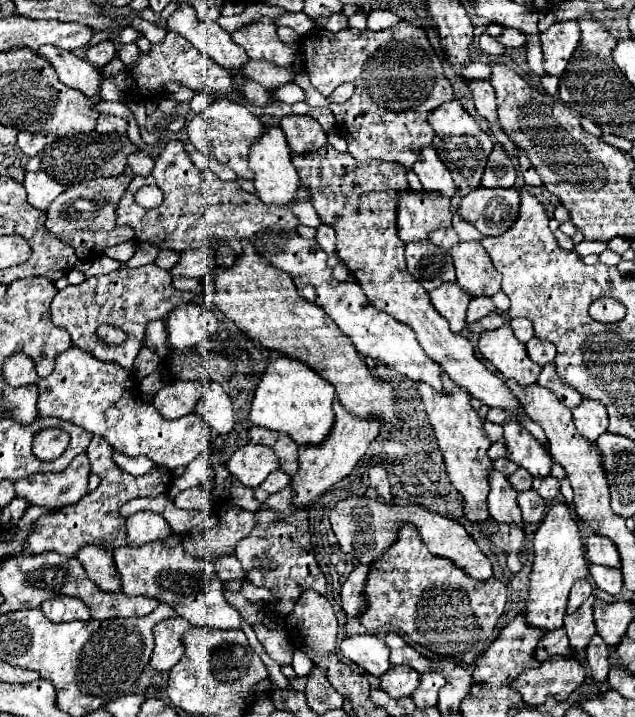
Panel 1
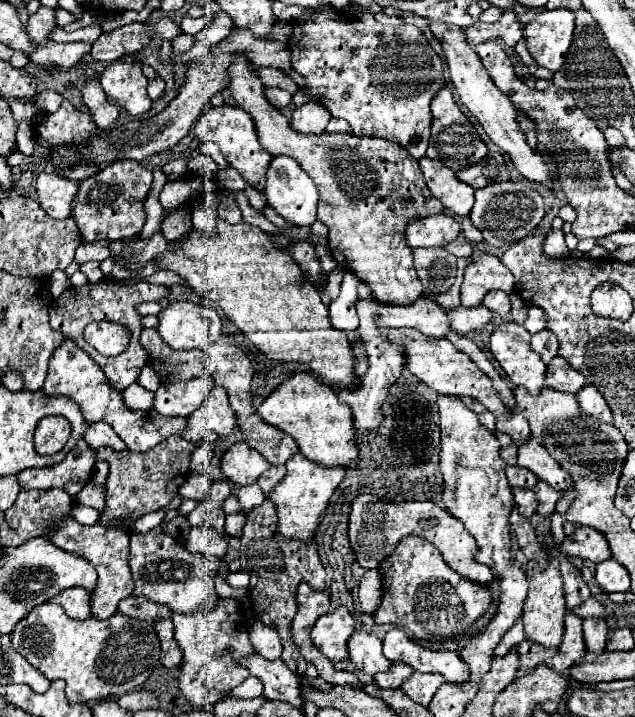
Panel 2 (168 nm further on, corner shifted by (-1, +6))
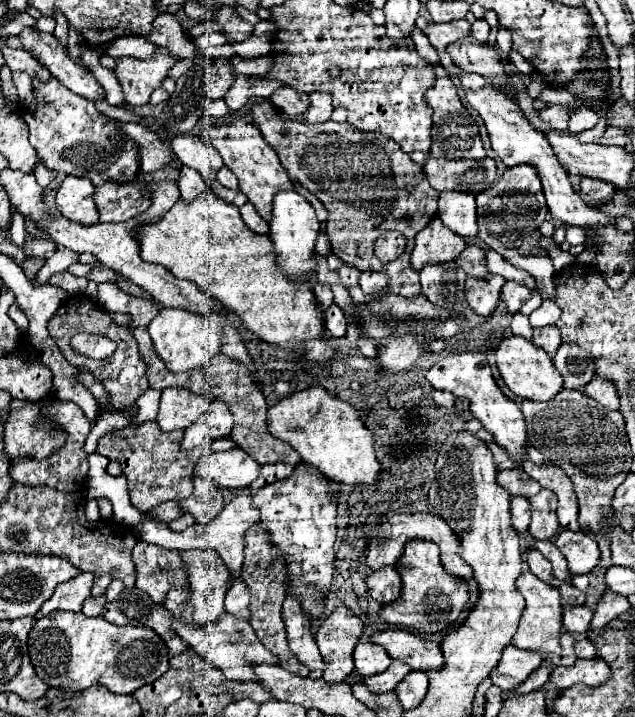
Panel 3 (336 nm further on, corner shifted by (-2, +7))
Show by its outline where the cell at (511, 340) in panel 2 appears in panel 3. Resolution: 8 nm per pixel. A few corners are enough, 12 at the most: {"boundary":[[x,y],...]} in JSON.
{"boundary":[[521,336],[503,340],[495,360],[519,398],[553,400],[563,376],[551,356]]}

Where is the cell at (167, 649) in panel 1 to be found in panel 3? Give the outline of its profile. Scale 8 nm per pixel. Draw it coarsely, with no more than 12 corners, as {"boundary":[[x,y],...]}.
{"boundary":[[139,588],[107,602],[103,618],[155,630],[171,654],[187,644],[171,628],[171,612]]}

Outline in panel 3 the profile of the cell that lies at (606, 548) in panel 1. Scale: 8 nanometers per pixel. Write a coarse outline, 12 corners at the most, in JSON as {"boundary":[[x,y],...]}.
{"boundary":[[561,530],[555,544],[575,574],[599,560],[591,534]]}

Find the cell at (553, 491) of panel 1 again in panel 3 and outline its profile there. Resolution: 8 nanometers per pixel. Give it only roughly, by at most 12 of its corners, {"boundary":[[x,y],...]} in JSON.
{"boundary":[[549,490],[529,498],[529,534],[549,540],[557,534],[557,498]]}

